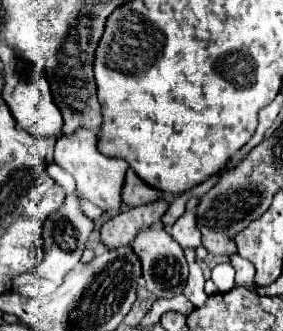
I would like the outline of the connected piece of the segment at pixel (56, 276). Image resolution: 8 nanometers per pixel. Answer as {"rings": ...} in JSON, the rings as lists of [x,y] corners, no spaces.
{"rings":[[[69,194],[65,198],[65,204],[57,212],[53,212],[43,224],[43,240],[45,240],[43,260],[41,260],[41,266],[35,268],[35,272],[41,278],[47,278],[55,284],[61,284],[65,274],[79,262],[79,258],[83,254],[83,248],[85,248],[85,242],[91,236],[91,232],[93,232],[93,220],[89,220],[83,214],[79,198],[75,194]]]}

